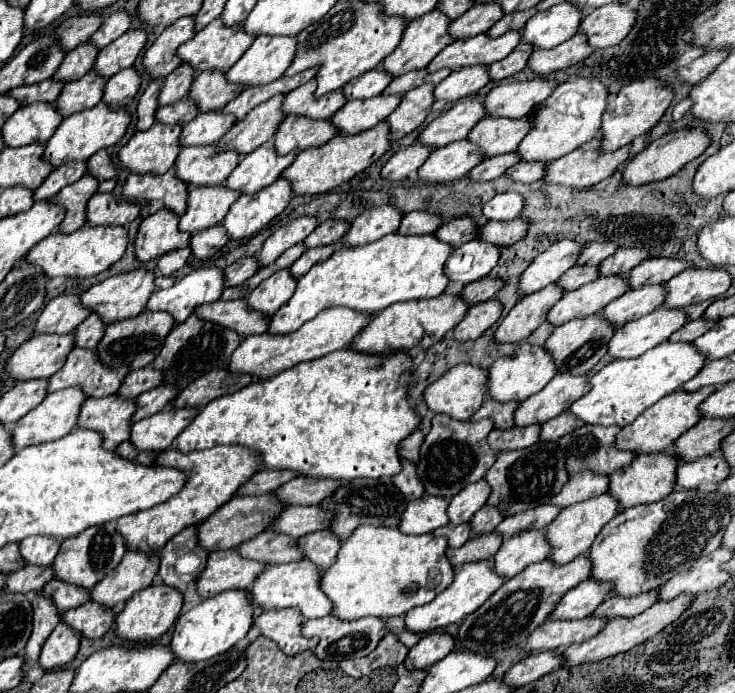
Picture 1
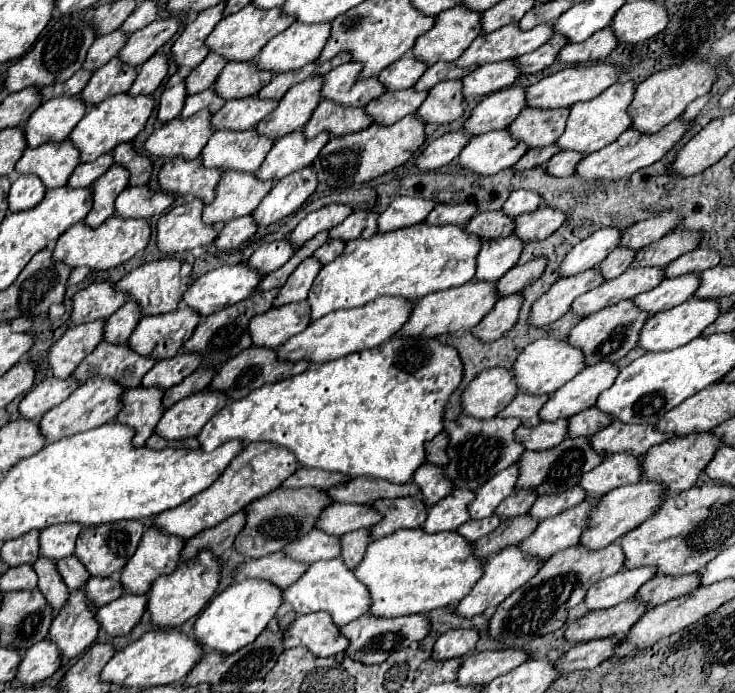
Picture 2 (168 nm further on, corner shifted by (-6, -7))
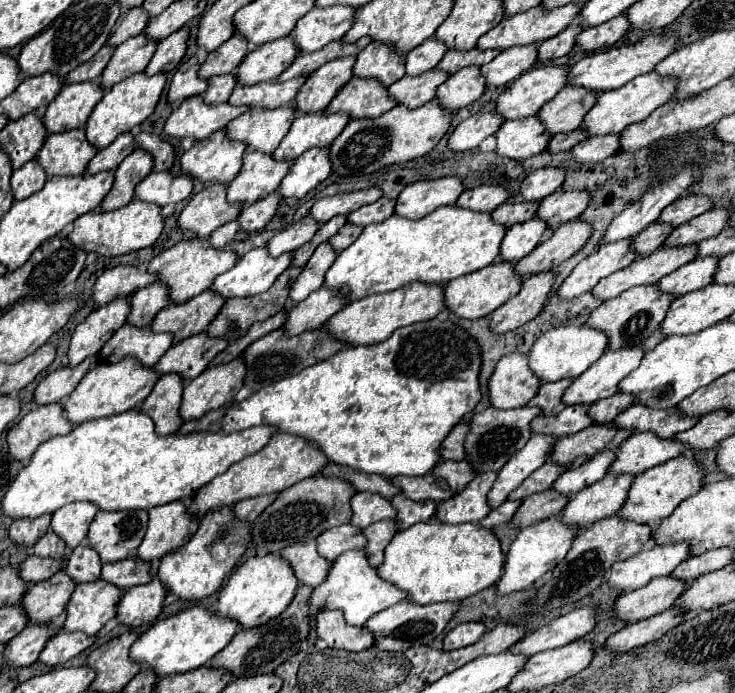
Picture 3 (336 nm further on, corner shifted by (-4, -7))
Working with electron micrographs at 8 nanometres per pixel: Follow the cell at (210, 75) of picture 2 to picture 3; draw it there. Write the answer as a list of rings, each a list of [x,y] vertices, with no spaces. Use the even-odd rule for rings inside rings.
[[[235,34],[225,44],[221,44],[221,48],[217,48],[213,54],[207,56],[207,60],[201,64],[199,76],[211,78],[217,74],[229,74],[243,62],[247,54],[249,54],[249,42],[241,34]]]

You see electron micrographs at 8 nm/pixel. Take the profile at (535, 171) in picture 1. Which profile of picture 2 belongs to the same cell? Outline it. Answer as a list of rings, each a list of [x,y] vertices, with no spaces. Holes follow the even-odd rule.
[[[557,152],[547,164],[543,164],[541,168],[549,172],[549,176],[555,176],[555,178],[563,178],[563,176],[571,176],[573,174],[573,168],[577,164],[577,160],[583,158],[583,154],[579,152]]]

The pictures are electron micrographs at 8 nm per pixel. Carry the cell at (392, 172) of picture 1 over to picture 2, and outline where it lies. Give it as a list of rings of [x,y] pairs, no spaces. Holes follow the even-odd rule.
[[[463,130],[443,134],[441,138],[427,144],[427,148],[417,156],[415,166],[419,170],[437,170],[441,166],[447,166],[451,160],[459,156],[463,146],[469,142],[471,136],[467,136]]]

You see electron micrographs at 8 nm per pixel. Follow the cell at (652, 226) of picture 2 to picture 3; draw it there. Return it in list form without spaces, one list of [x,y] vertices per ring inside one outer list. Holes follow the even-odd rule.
[[[683,196],[665,208],[657,222],[679,226],[695,216],[701,216],[711,208],[713,208],[713,200],[709,200],[709,196]]]

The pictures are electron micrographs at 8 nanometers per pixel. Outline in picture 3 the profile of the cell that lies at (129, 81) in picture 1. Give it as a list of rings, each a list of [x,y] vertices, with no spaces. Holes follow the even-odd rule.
[[[183,26],[183,28],[177,30],[177,32],[173,32],[173,34],[167,36],[165,40],[161,40],[145,72],[147,72],[149,76],[153,76],[153,74],[157,74],[157,72],[171,72],[173,68],[177,68],[177,64],[179,64],[181,58],[185,56],[187,40],[189,40],[189,28],[187,28],[187,26]]]

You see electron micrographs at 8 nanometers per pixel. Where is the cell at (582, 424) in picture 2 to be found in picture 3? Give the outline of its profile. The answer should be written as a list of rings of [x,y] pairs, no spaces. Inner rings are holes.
[[[617,392],[615,396],[597,400],[595,404],[589,406],[589,414],[591,418],[595,418],[595,422],[613,422],[615,416],[619,416],[627,406],[631,406],[635,400],[633,394],[625,394],[625,392]]]

